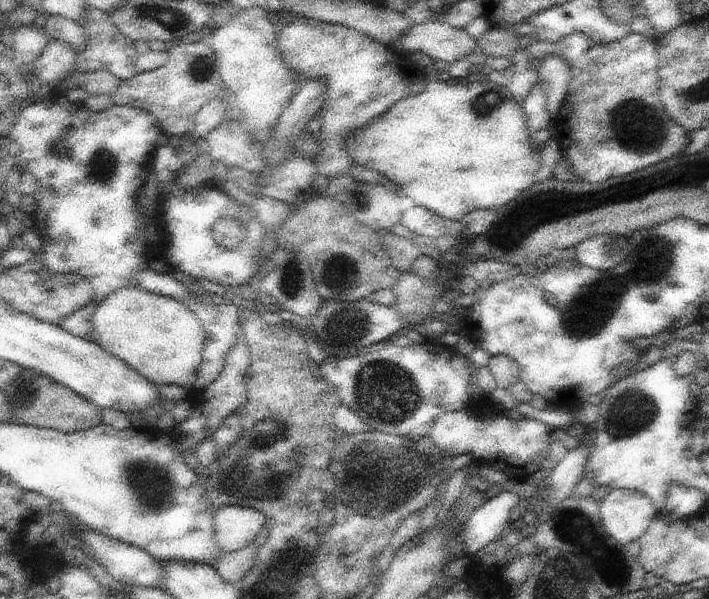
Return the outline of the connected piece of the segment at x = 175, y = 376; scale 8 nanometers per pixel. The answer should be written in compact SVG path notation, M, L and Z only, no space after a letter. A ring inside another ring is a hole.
M138 286L127 287L110 294L95 309L93 328L94 343L128 364L151 384L157 387L176 384L187 388L190 395L196 391L193 385L203 362L207 335L196 314L186 305Z

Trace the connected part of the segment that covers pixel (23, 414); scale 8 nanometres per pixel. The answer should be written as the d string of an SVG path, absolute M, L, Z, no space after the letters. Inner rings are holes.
M23 368L22 374L3 390L13 413L13 422L32 427L55 429L64 433L87 430L101 424L103 410L85 400L66 386L33 369Z

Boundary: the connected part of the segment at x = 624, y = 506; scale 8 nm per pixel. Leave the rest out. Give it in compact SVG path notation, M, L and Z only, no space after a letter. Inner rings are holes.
M612 489L601 500L604 529L620 545L638 541L657 518L652 500L642 492Z

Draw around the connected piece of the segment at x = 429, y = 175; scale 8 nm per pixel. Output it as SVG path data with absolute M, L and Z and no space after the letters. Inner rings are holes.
M434 80L428 82L426 88L420 91L416 96L406 96L406 98L396 102L390 110L386 110L382 116L378 116L374 122L370 122L364 130L356 130L352 140L348 140L346 144L354 164L359 165L363 169L372 169L384 177L385 183L394 182L396 194L402 194L412 198L416 205L423 206L434 214L440 215L442 218L453 221L461 221L467 214L480 210L496 210L508 204L511 200L516 199L520 192L524 192L527 188L534 185L536 174L540 170L540 152L534 150L532 138L530 138L530 130L528 130L528 121L523 106L520 106L508 87L494 84L487 80L484 82L462 82L457 84L447 84L446 81Z

